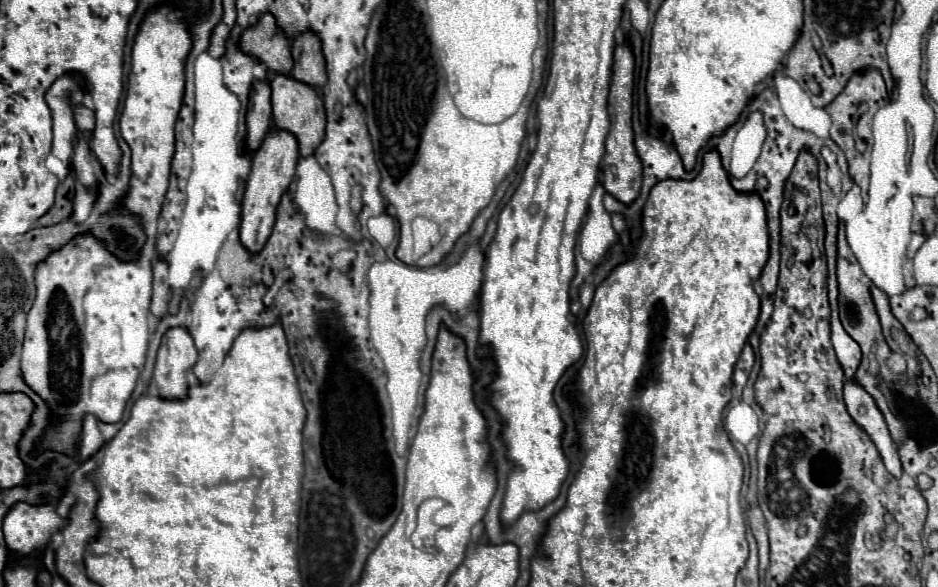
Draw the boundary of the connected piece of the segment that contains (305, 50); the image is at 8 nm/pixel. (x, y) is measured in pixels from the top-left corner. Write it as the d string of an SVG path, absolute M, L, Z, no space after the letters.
M304 33L302 37L298 37L292 45L292 59L294 69L290 77L314 87L318 95L322 95L328 77L324 67L324 55L320 49L320 39L314 33Z

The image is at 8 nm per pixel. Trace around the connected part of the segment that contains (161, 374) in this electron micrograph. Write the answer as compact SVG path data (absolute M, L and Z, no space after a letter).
M174 327L164 335L154 367L154 381L162 399L184 399L188 395L190 383L186 373L194 367L196 359L198 351L186 329Z

